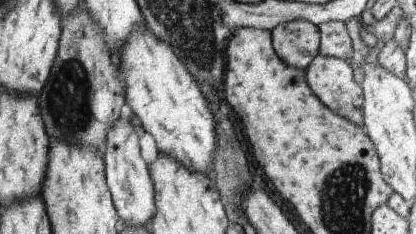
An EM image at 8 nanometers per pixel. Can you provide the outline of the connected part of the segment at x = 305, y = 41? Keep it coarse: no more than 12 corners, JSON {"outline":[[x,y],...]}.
{"outline":[[292,21],[270,33],[274,52],[306,71],[319,55],[320,33]]}

